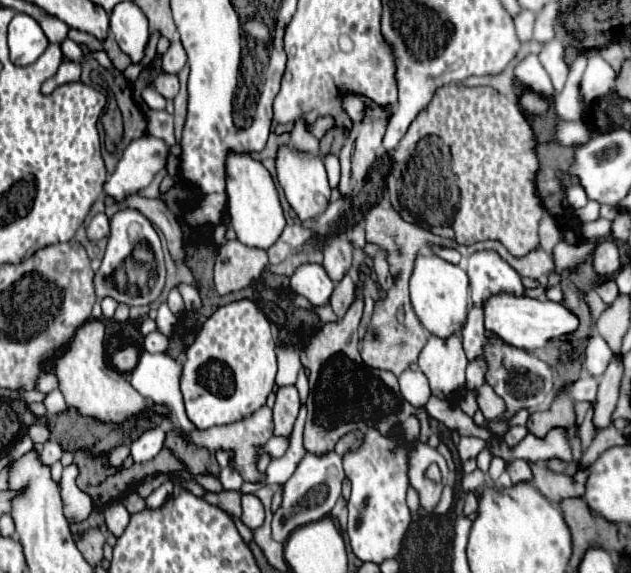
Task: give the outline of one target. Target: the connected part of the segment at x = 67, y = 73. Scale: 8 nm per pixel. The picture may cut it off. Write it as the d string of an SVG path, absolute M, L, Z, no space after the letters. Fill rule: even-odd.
M65 59L65 61L59 65L57 73L43 83L41 93L43 93L43 95L49 95L49 93L51 93L55 87L59 87L59 85L65 85L65 83L71 83L71 81L79 81L79 75L81 75L81 65L75 63L75 61L67 61L67 59Z

